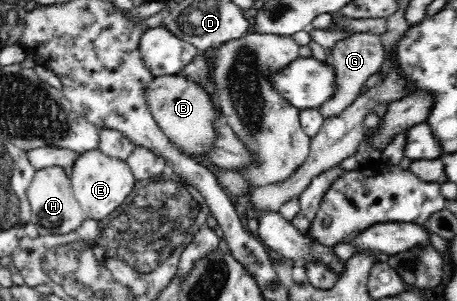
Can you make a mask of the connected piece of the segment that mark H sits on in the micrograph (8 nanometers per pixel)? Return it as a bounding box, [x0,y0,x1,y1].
[27,167,87,236]

